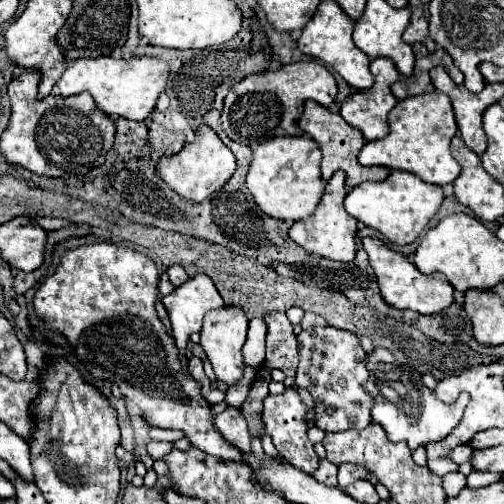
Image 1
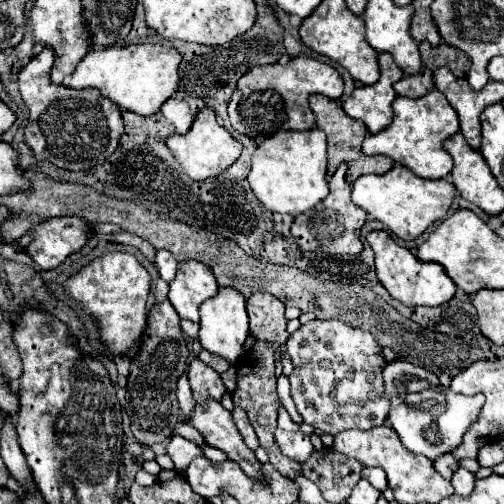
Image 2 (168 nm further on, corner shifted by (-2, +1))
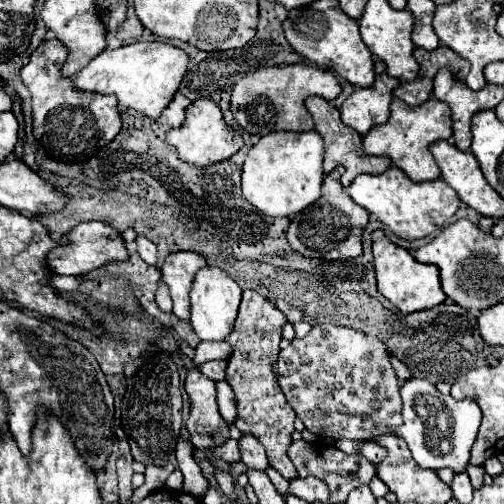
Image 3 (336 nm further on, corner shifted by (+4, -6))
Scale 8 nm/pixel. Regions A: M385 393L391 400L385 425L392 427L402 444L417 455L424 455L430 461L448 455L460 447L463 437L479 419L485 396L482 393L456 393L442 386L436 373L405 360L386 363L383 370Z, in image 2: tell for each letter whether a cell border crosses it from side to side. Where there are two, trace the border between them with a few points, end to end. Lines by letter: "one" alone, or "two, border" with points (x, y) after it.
A: one

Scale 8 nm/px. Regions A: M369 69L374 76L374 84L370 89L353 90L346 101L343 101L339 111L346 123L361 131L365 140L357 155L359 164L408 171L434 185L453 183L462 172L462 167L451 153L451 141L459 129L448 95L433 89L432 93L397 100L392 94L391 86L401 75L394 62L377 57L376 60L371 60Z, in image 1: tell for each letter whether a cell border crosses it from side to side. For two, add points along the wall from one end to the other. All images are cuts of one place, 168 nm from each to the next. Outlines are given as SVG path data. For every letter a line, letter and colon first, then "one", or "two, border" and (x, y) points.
A: two, border (397, 100), (387, 116), (389, 125), (387, 133), (381, 138), (365, 142)

